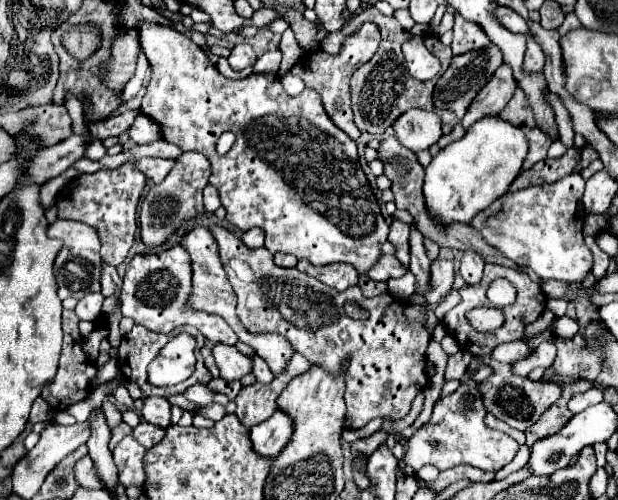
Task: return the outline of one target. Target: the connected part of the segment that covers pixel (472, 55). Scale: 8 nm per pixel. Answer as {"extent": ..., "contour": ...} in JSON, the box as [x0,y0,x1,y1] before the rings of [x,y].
{"extent":[434,43,504,119],"contour":[[[490,43],[484,49],[476,49],[476,51],[468,51],[468,53],[452,57],[450,67],[436,81],[436,87],[434,87],[434,107],[438,107],[438,109],[450,109],[458,119],[462,119],[464,113],[466,113],[466,109],[468,109],[468,105],[472,103],[472,99],[490,81],[490,77],[494,75],[494,71],[502,63],[504,63],[502,53],[500,53],[500,49],[494,43]]]}

